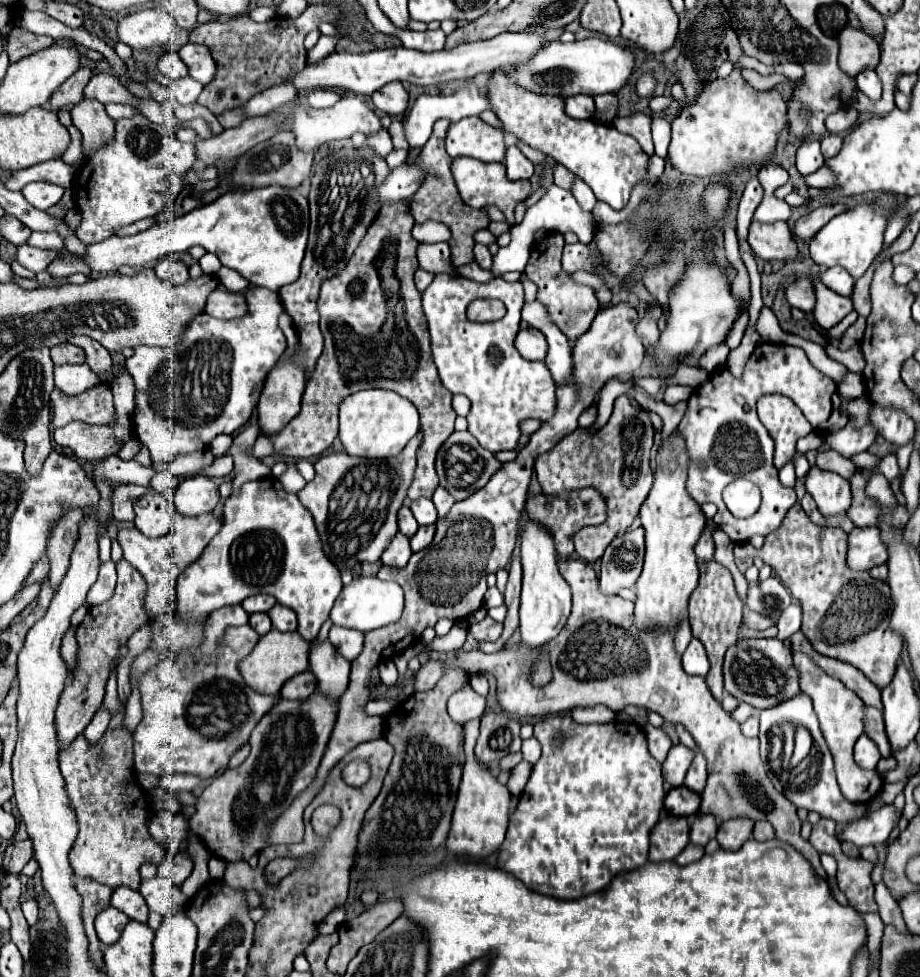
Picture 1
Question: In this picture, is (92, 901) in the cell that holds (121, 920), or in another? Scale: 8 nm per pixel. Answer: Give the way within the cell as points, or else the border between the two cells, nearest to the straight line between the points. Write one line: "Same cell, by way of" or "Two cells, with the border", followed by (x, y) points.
Two cells, with the border (103, 947), (97, 937), (94, 922), (99, 913), (102, 913), (110, 906)

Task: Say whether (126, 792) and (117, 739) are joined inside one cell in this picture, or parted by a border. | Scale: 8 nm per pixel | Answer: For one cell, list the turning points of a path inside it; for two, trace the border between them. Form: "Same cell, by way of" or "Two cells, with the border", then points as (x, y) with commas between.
Same cell, by way of (120, 767)

